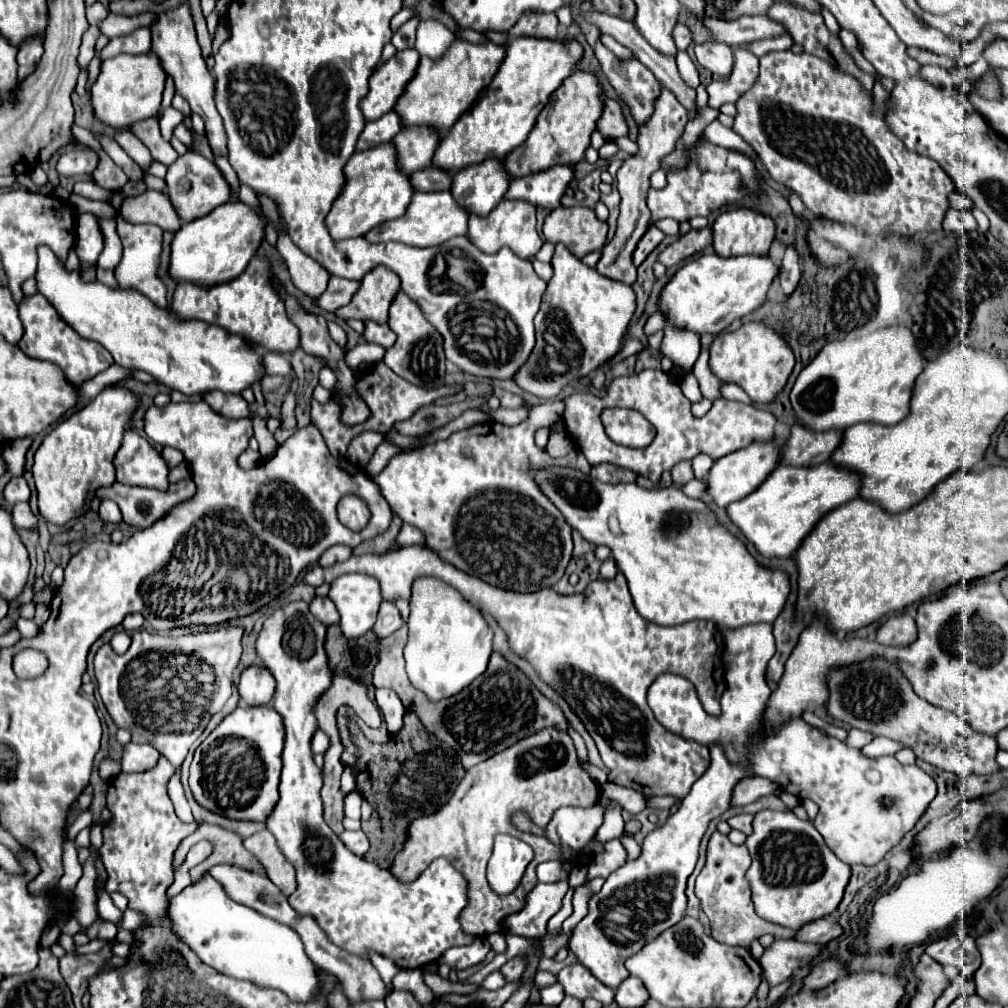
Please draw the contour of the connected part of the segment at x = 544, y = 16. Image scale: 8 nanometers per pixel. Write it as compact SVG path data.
M526 12L526 16L522 16L522 20L518 20L518 24L514 24L514 28L510 28L508 36L510 38L538 36L538 38L556 40L558 38L558 20L554 14L548 14L548 12Z

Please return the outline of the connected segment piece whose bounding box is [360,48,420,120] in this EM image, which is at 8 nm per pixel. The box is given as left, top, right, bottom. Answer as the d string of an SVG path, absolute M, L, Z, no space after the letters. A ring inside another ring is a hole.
M414 48L402 50L396 52L384 66L380 66L370 76L370 92L360 102L366 120L378 120L378 116L384 116L392 110L410 78L414 78L418 62L420 54Z

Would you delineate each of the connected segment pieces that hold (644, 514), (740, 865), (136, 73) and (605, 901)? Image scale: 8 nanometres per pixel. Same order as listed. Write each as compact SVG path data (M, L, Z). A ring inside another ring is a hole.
M688 460L672 470L672 486L668 490L646 490L638 484L602 484L580 470L560 466L552 466L548 472L536 472L534 478L574 530L578 530L588 542L596 546L604 544L612 550L612 558L624 572L636 610L644 620L660 626L712 620L722 630L734 630L746 624L772 624L782 612L790 594L788 574L758 564L758 560L746 550L744 542L720 524L718 516L704 500L688 498L682 492L682 484L692 478Z
M714 832L708 842L708 856L706 866L696 878L696 896L700 898L702 910L710 920L712 936L718 942L730 944L730 946L742 946L750 948L754 940L758 940L764 934L772 934L774 938L794 938L796 932L792 928L782 928L776 924L770 924L762 920L754 912L752 904L752 888L746 880L746 872L750 868L750 852L746 846L734 846L728 836Z
M120 54L120 58L108 58L100 66L100 76L92 86L92 108L94 116L112 128L128 128L132 122L152 118L160 110L162 92L166 84L166 70L162 62L148 54Z
M710 748L710 754L710 768L692 786L690 794L680 802L678 812L672 814L664 826L656 828L644 838L640 858L630 860L608 876L602 890L590 898L588 914L572 932L572 938L568 942L570 950L602 984L612 990L616 990L630 974L624 968L626 958L636 954L644 944L652 942L666 928L672 928L684 918L686 880L694 872L700 840L710 820L722 816L730 808L734 786L740 780L754 776L752 772L746 772L746 768L730 764L722 748ZM622 928L628 928L628 936L622 934Z

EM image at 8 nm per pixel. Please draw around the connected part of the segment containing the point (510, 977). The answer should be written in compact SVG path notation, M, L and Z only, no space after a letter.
M514 958L514 960L506 962L506 964L500 968L500 972L502 972L502 976L506 978L506 982L514 982L514 980L518 980L518 978L522 976L524 968L526 968L526 960Z

